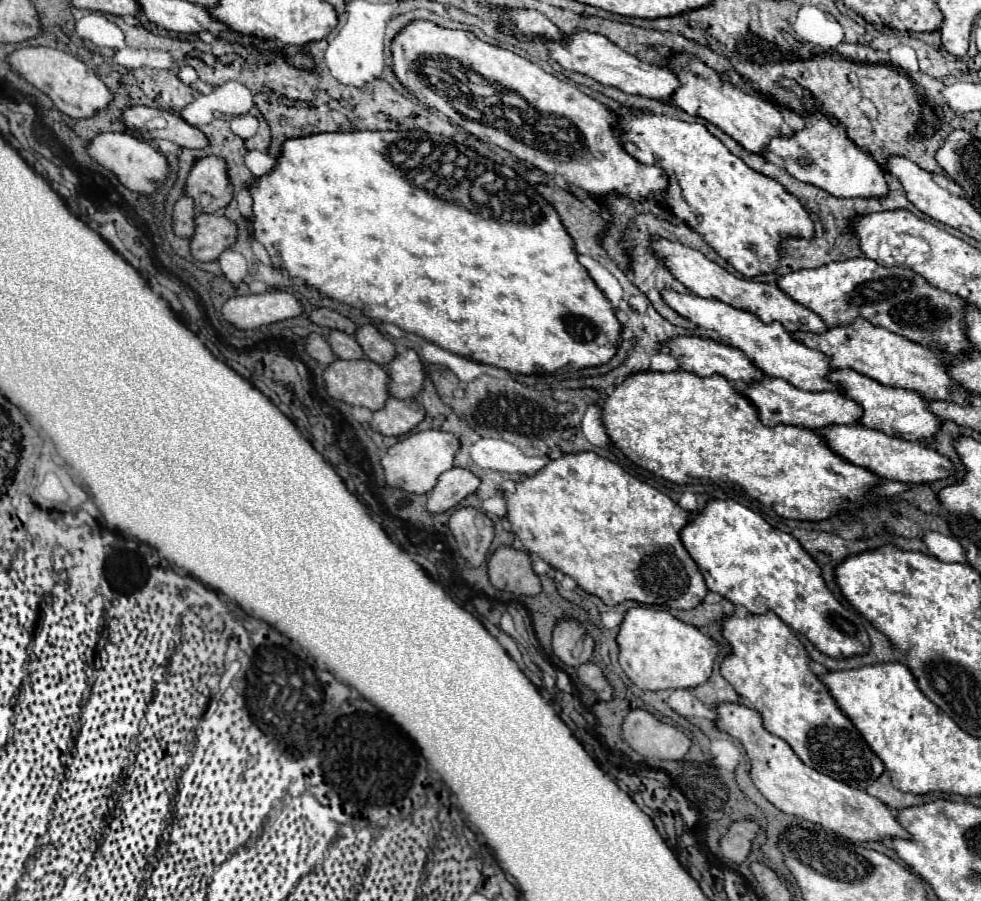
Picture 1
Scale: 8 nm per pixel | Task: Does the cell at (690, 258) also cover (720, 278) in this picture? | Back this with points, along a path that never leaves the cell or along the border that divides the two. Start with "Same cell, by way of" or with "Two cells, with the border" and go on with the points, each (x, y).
Same cell, by way of (700, 271)

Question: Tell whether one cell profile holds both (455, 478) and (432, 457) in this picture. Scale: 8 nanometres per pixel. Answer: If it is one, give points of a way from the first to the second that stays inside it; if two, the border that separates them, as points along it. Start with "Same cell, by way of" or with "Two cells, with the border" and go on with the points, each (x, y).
Two cells, with the border (428, 495), (438, 484), (440, 475), (453, 469), (455, 466)

